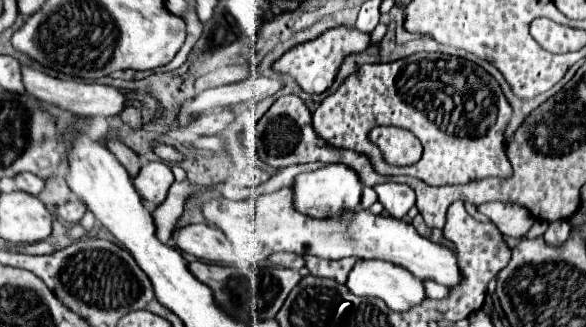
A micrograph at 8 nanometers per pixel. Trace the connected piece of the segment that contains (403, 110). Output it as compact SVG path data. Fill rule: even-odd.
M420 52L396 62L388 62L388 64L364 64L360 66L360 70L356 74L352 74L350 78L344 80L344 84L330 94L328 98L322 100L322 104L316 108L316 112L312 114L312 124L314 130L318 134L318 138L322 138L326 144L336 146L336 148L346 148L346 150L354 150L362 156L366 156L372 164L372 168L382 174L382 176L396 176L396 174L408 174L414 178L424 180L426 184L432 186L442 186L442 184L468 184L472 180L482 180L488 176L500 176L506 178L512 174L512 164L506 156L506 138L504 130L508 126L512 118L512 106L508 104L500 84L478 64L458 58L458 56L448 56L442 52ZM436 100L444 102L444 106L450 106L450 102L468 102L468 116L476 114L476 120L482 118L482 122L486 124L470 124L470 118L458 118L458 114L452 112L442 112L440 108L432 108L428 114L423 112L426 106L436 106ZM376 126L396 126L408 129L424 146L424 154L422 158L412 164L412 166L404 166L404 168L396 168L396 166L386 166L382 162L382 158L378 154L374 154L374 146L370 146L370 140L366 140L366 134L370 128Z

